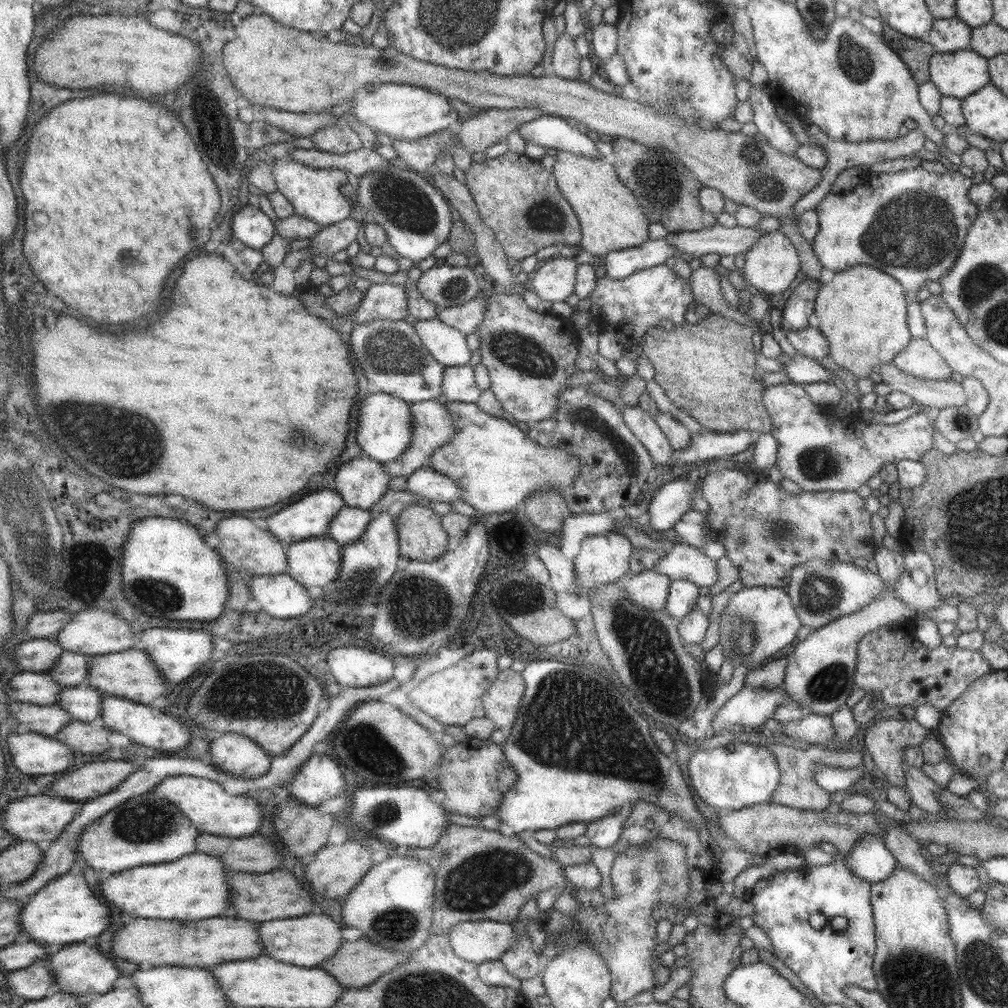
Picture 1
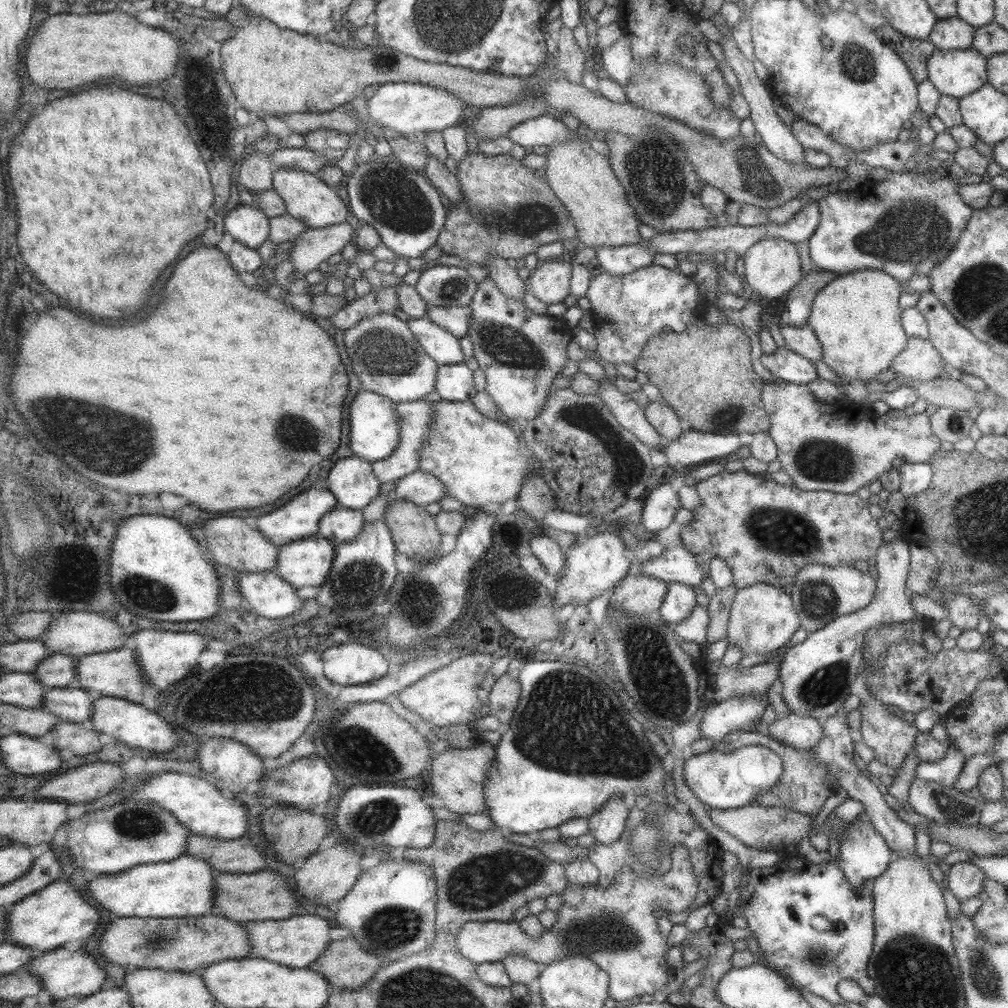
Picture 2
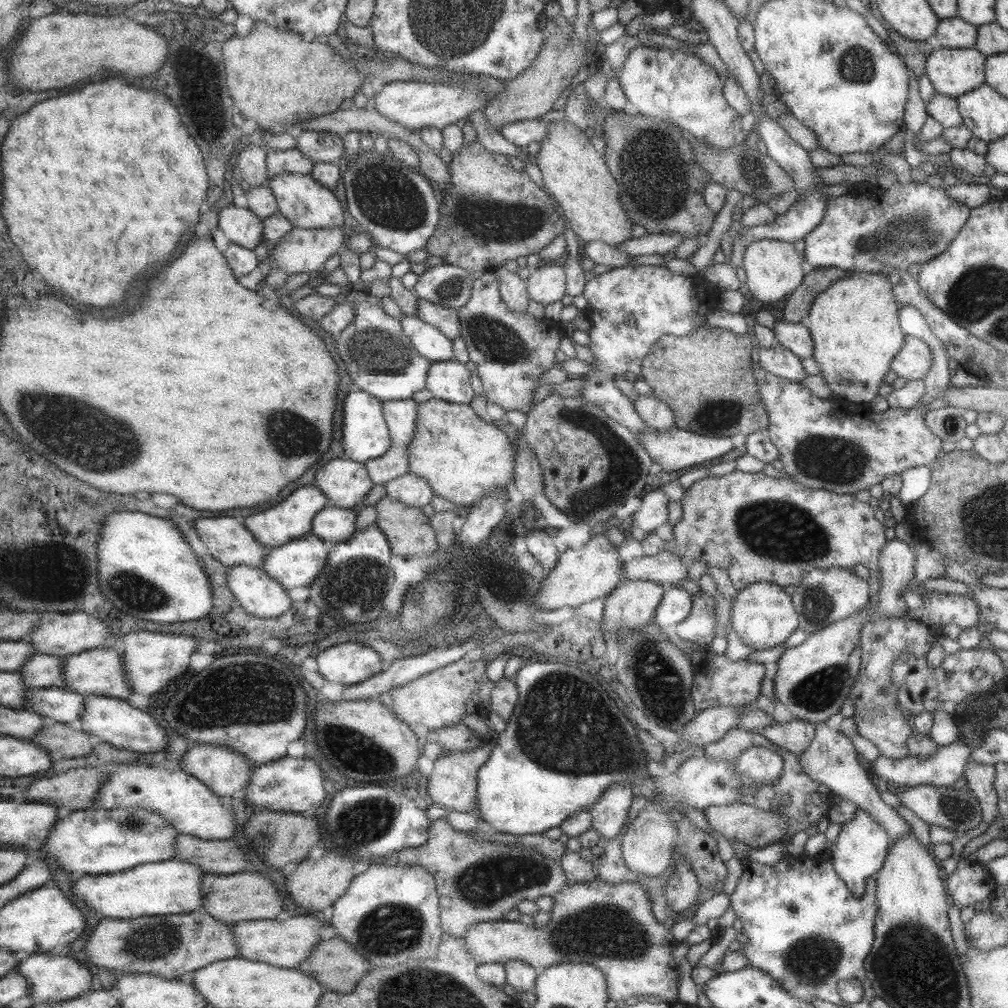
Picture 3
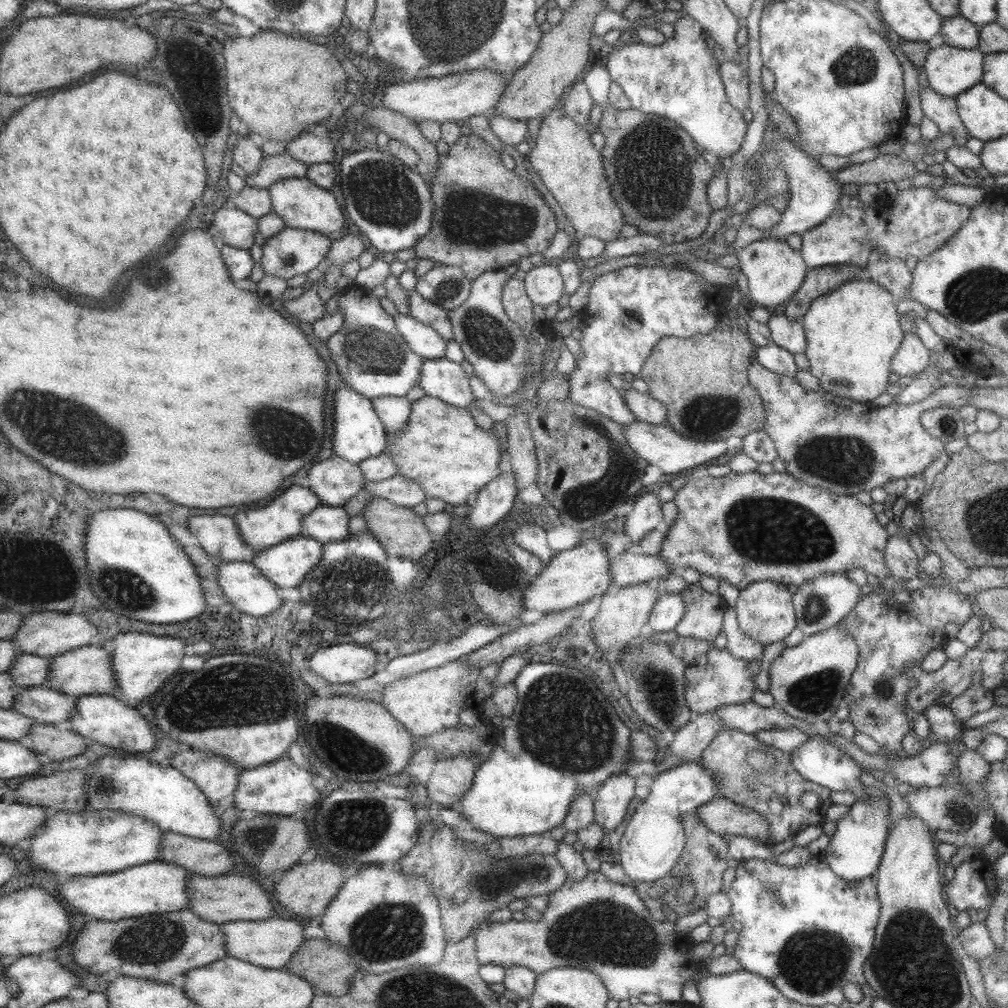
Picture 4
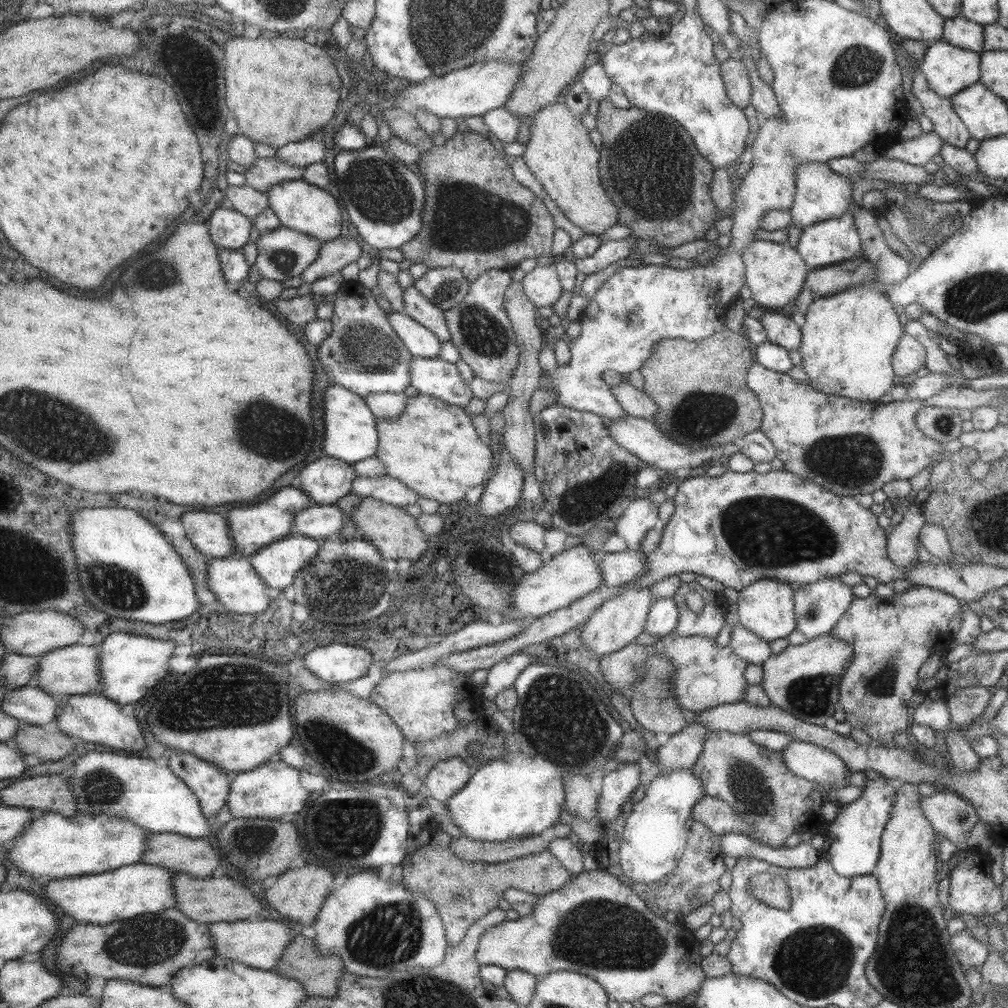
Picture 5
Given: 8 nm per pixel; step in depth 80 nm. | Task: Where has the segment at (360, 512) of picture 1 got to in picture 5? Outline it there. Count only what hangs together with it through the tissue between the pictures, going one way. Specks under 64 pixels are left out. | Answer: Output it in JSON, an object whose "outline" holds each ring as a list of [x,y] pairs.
{"outline":[[[335,504],[309,505],[295,513],[292,532],[324,541],[339,536],[344,518],[344,513]]]}

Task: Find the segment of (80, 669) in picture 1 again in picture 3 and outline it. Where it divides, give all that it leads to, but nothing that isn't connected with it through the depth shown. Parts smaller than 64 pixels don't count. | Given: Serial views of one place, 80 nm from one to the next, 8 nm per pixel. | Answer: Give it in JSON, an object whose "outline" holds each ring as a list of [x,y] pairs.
{"outline":[[[35,653],[19,671],[23,682],[31,688],[65,687],[64,659],[61,656]]]}

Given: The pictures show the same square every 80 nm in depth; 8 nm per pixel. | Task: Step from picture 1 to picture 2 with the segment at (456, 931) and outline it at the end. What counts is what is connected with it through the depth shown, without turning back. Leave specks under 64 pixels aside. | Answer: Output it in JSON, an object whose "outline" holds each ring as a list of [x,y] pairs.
{"outline":[[[680,844],[673,847],[670,855],[671,869],[665,874],[652,875],[648,878],[637,878],[629,867],[619,867],[615,873],[613,881],[609,886],[600,887],[598,884],[591,886],[571,885],[563,890],[561,898],[563,906],[557,910],[557,920],[549,929],[544,929],[539,936],[530,937],[516,921],[469,921],[459,927],[459,933],[453,936],[455,938],[455,948],[462,957],[476,965],[488,962],[497,962],[503,960],[511,954],[518,954],[523,958],[528,958],[542,966],[547,963],[553,963],[568,955],[586,955],[608,976],[608,998],[623,1005],[626,1001],[635,1001],[643,994],[652,995],[653,992],[665,992],[667,990],[667,980],[673,976],[674,968],[667,963],[665,953],[666,937],[659,933],[654,910],[656,908],[664,909],[669,913],[679,913],[689,907],[697,893],[697,880],[693,875],[690,864],[690,858],[687,849]]]}

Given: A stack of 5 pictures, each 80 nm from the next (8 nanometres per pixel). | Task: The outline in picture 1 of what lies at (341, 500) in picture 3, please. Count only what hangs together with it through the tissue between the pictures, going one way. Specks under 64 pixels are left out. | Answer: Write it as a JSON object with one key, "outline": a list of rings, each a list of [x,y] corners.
{"outline":[[[363,453],[339,466],[334,475],[334,491],[342,498],[345,507],[368,510],[387,490],[390,479],[381,463]]]}

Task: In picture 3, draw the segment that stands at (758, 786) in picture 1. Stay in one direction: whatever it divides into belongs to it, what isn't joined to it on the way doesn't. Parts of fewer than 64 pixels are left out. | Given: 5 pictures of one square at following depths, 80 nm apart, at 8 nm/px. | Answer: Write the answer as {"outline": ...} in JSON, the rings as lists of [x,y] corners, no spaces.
{"outline":[[[750,746],[739,755],[738,760],[736,760],[734,764],[727,764],[720,760],[709,760],[701,752],[686,759],[678,765],[674,772],[667,774],[664,777],[651,778],[656,790],[660,791],[660,793],[658,793],[649,804],[645,805],[635,815],[635,818],[633,818],[631,822],[627,822],[625,829],[623,830],[620,851],[625,867],[627,867],[627,869],[635,876],[638,874],[643,874],[643,876],[646,877],[659,876],[659,874],[663,873],[665,868],[669,866],[671,856],[673,856],[673,848],[676,847],[678,840],[680,840],[679,831],[671,817],[671,813],[677,807],[687,806],[687,808],[697,808],[697,810],[701,810],[711,805],[721,806],[726,805],[727,803],[738,802],[738,788],[743,783],[751,781],[752,784],[757,784],[775,781],[780,775],[781,770],[782,758],[775,751],[763,748],[762,746]]]}

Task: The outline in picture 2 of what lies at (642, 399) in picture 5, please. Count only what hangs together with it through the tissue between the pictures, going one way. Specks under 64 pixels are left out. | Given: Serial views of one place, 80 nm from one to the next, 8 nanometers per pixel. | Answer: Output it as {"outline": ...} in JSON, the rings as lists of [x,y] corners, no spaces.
{"outline":[[[658,401],[647,402],[647,406],[642,408],[642,410],[645,419],[647,419],[647,423],[649,423],[664,440],[675,440],[675,438],[679,438],[679,434],[686,429],[675,415],[674,410],[670,407],[663,406],[663,404]]]}

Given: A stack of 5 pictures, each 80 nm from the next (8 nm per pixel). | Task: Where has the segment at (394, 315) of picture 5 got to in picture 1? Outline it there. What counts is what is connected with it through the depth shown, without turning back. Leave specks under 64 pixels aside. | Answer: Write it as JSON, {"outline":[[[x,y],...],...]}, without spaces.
{"outline":[[[437,318],[420,320],[413,328],[429,351],[429,354],[443,366],[467,365],[470,353],[465,345],[465,334],[447,326]]]}

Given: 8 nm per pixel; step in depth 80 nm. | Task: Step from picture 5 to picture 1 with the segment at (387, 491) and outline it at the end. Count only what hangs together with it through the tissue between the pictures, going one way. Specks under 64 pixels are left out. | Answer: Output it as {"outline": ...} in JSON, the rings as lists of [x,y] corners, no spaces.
{"outline":[[[420,467],[406,476],[407,492],[426,498],[428,502],[445,502],[460,499],[458,486],[450,479],[429,467]]]}

